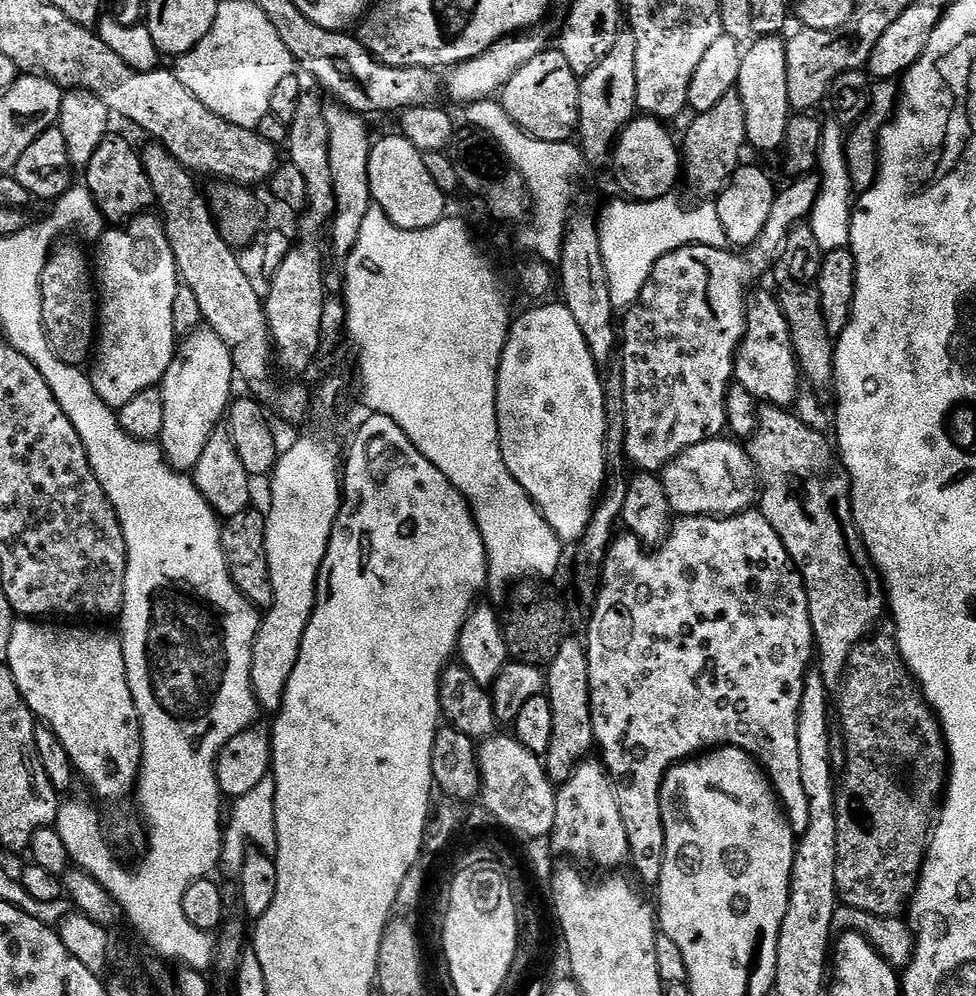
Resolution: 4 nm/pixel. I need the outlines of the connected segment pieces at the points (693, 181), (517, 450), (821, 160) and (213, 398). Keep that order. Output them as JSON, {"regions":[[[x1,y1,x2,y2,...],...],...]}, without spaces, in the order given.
{"regions":[[[734,90,711,110,693,115,688,137,682,140,682,176,700,198,716,198,724,191,737,168,741,167,740,151,746,148,746,110,739,91]],[[563,302,556,304,544,304,541,308,532,308,529,312,524,312,515,317,512,321,512,327,508,329,508,341,502,350,502,358,500,359,500,369,498,370,498,386,496,387,496,417,498,418,498,434,500,435,500,449,502,450,502,458,506,462,506,470,510,470,510,474,514,474,514,478,518,482,518,486,522,486,522,490,526,490,529,496,540,513,544,515,544,520,554,530,554,534,561,542,579,542,582,534,586,530,586,526,590,522,593,512,596,510,596,505,601,499,604,490,604,475,606,474,606,458,604,457,604,439,606,438,606,410,604,409,604,381,602,379,601,369,594,362,594,358,590,354,590,346,586,346,586,338,582,338,582,330,578,330,578,322,574,322,574,317,570,314,570,310]],[[835,118,824,120,822,142,818,150,818,175,820,193,812,208,812,215,806,223,814,230,814,239,822,251,833,252,849,247,852,242,852,211,854,209,854,189,850,182,850,166,846,162,845,125]],[[202,326,179,341,172,365,159,385,162,402,166,406,166,419,162,422,158,443,173,468,195,469,206,442,210,442,210,434,221,427,225,419,228,405,234,399,232,379,237,379,237,376,230,350,226,350,226,342,222,342,212,328]]]}

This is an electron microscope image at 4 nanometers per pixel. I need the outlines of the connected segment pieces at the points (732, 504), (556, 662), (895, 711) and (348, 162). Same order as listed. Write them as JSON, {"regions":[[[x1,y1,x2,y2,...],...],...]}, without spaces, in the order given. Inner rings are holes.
{"regions":[[[732,438,724,439,698,442,690,446,690,450,678,454,678,458,674,458,662,469,666,498,677,517,737,516,740,512,749,511,757,503,760,495,760,475,756,472,756,464,748,457,748,449,743,443]],[[565,638,558,646,558,654,546,664,546,695,550,702,553,725,550,734,550,750,542,757,548,779,559,786,567,782,573,770,593,751,596,739,592,725,590,706,590,670,585,641]],[[877,631,875,634,863,640,850,654,848,669,844,675,844,682,838,689,840,701,835,701,834,708,840,711,840,728,844,731,842,747,846,753,846,763,843,765,844,776,839,777,836,789,836,895,839,903,846,908,866,910,875,916,903,917,906,909,911,905,912,895,916,892,916,886,920,879,920,870,924,866,928,855,928,845,934,821,938,816,938,809,942,804,942,797,948,783,948,770,950,761,948,758,948,744,944,740,944,731,940,728,940,722,936,713,928,705,928,700,908,665,900,657,900,648,896,644,895,635]],[[332,102,324,109,326,124,330,126,330,150,332,151,332,177,336,195,336,215,331,221,332,240,340,258,347,257,358,242,358,230,362,230,362,218,374,206,370,190,368,163,372,153,374,136,368,133,368,124,363,115,349,111,339,103]]]}

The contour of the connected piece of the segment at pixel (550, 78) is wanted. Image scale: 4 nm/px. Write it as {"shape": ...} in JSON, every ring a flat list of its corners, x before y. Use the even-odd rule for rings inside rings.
{"shape":[[545,50,530,58,530,62,506,82,499,93,498,103,526,134,542,142,562,144,571,141,580,127,580,82,581,77,570,70,566,54,559,50]]}

